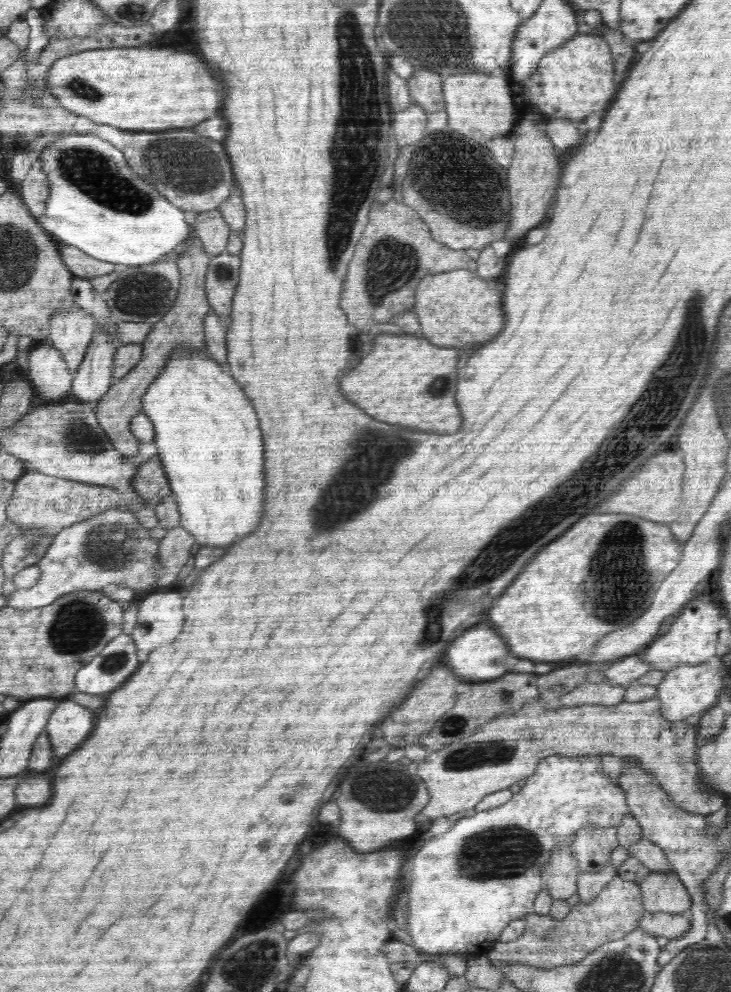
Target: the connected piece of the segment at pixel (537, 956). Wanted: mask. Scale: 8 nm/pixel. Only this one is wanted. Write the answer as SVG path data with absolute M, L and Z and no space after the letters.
M617 874L590 904L579 902L571 907L568 916L562 920L554 920L549 914L538 916L532 912L526 915L526 930L510 942L496 941L485 956L492 962L522 964L541 970L576 965L601 944L620 940L638 928L638 920L644 913L638 882L624 880Z

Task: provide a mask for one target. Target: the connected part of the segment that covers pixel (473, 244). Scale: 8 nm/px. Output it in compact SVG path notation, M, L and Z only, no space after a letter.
M446 126L442 130L427 132L415 143L414 156L408 164L408 176L402 182L402 201L416 210L420 219L429 227L432 239L454 250L474 248L480 250L491 243L504 240L508 230L511 199L506 184L507 169L496 164L485 145L480 145L460 132Z

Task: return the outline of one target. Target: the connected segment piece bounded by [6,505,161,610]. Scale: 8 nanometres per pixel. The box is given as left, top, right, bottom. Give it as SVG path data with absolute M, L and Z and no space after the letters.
M122 505L116 506L116 509L110 508L60 530L37 562L40 567L38 582L29 589L15 589L6 598L7 606L18 610L45 607L68 592L100 591L109 584L126 585L145 596L155 592L161 573L161 562L157 558L159 541L149 537L149 527L142 526L135 514L124 510Z

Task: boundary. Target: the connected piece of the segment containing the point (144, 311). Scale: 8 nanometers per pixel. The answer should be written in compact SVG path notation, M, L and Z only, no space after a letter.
M174 260L156 261L140 268L123 266L119 278L104 293L110 311L110 320L156 324L172 307L179 292L181 275Z

